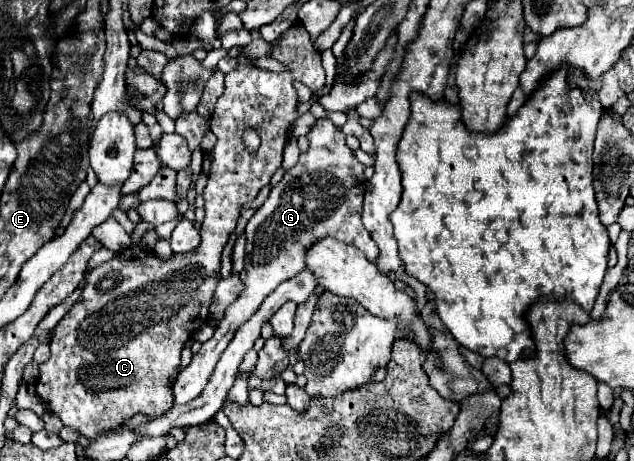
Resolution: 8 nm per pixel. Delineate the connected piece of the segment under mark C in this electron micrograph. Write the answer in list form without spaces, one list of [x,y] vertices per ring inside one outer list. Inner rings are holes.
[[[301,24],[291,26],[277,40],[271,58],[289,66],[291,72],[265,72],[255,68],[249,58],[239,56],[239,66],[233,72],[225,74],[225,92],[219,96],[209,120],[209,128],[217,136],[217,144],[211,152],[211,176],[203,194],[205,222],[201,230],[201,246],[189,254],[175,254],[171,260],[161,260],[153,252],[143,250],[141,246],[129,246],[121,250],[113,260],[97,268],[89,268],[85,274],[85,288],[81,296],[53,330],[53,338],[49,344],[51,358],[39,364],[37,394],[45,402],[45,406],[63,420],[65,426],[77,430],[89,440],[95,440],[95,436],[103,430],[123,426],[125,420],[129,420],[137,412],[159,418],[173,406],[169,376],[179,368],[181,350],[185,348],[185,342],[209,318],[211,298],[219,282],[221,252],[237,226],[241,206],[251,202],[259,194],[259,190],[269,184],[271,176],[281,168],[283,148],[289,138],[289,126],[297,120],[299,100],[293,82],[301,80],[311,90],[321,90],[325,86],[321,54],[313,48],[307,30]],[[249,122],[259,122],[255,126],[261,136],[261,148],[257,150],[257,154],[251,154],[243,148],[241,136]]]

